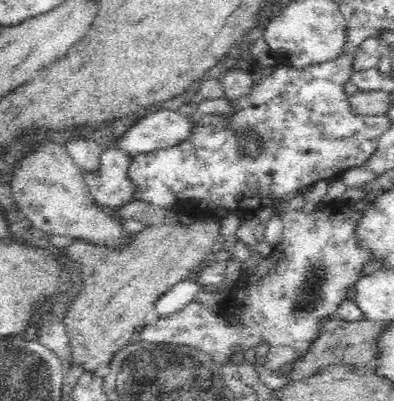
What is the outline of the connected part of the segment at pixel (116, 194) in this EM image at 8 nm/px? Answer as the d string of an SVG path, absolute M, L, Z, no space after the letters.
M104 148L102 152L102 174L93 176L84 171L84 179L90 185L92 195L103 208L114 211L120 205L128 204L138 192L138 185L130 175L130 164L134 155L118 148Z

